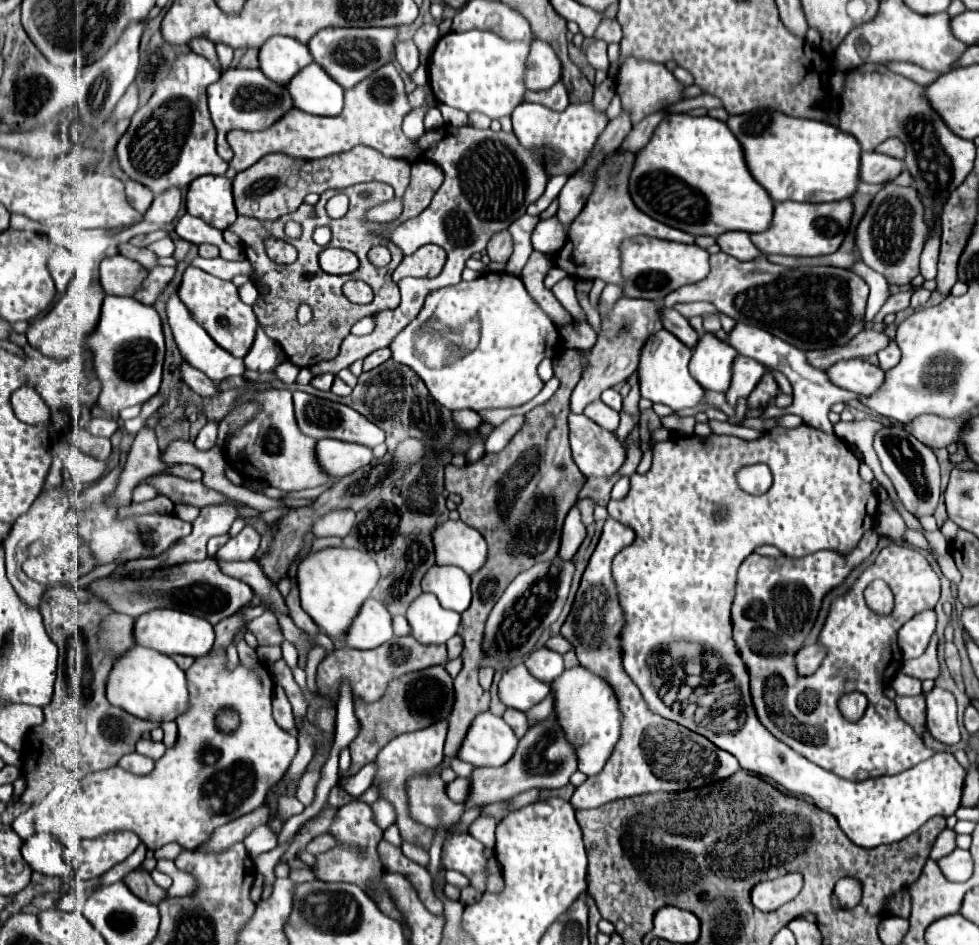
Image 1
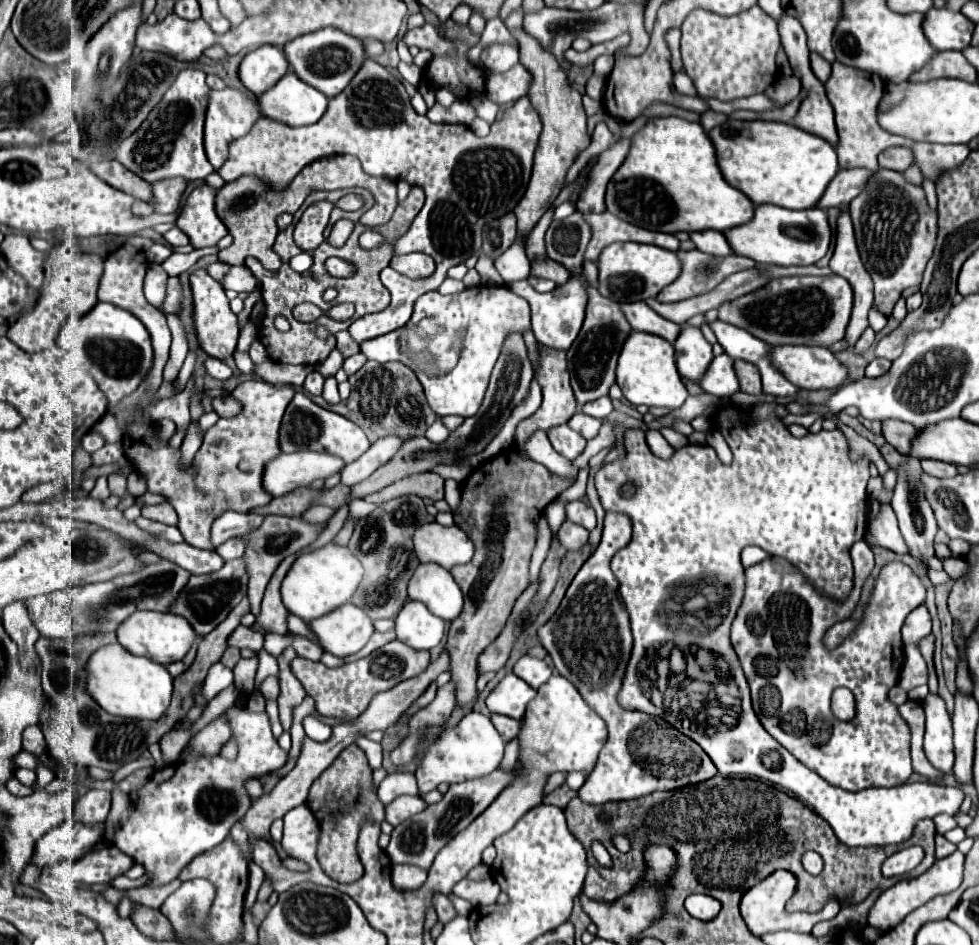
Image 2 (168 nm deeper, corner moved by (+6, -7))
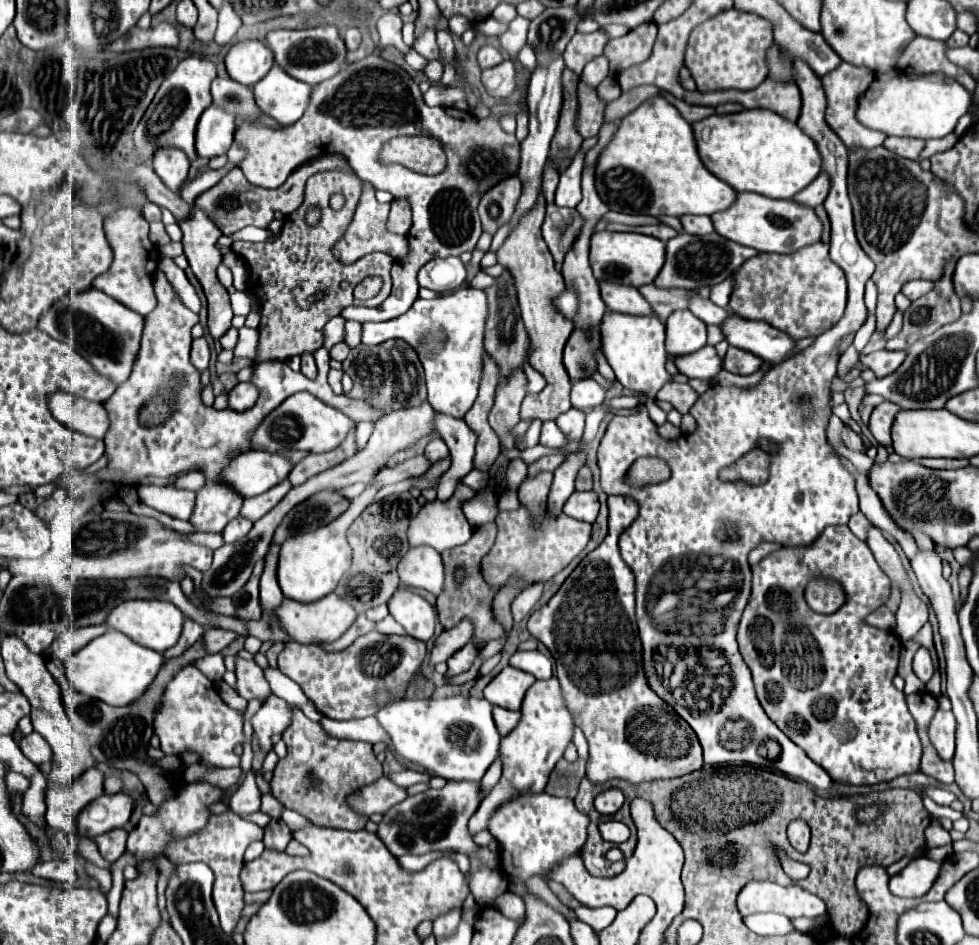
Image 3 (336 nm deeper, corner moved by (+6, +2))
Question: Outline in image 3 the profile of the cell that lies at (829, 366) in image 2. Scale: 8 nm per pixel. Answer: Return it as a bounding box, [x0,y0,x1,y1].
[720,314,794,364]

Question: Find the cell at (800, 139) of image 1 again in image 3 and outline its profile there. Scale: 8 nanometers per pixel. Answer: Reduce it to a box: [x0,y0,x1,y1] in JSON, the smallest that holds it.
[692,110,820,198]

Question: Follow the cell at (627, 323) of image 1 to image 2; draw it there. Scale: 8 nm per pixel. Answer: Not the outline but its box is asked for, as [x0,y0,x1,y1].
[568,287,632,407]

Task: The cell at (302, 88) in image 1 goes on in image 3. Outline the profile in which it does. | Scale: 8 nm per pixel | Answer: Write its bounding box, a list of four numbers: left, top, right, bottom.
[254,64,312,126]

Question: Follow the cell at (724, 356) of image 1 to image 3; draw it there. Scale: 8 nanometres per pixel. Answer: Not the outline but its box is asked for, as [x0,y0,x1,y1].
[666,310,706,356]

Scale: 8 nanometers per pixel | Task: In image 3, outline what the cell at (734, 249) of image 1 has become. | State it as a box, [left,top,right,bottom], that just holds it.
[680,216,714,236]

